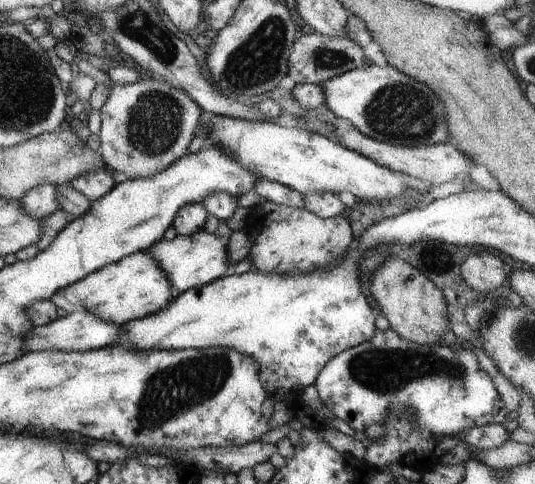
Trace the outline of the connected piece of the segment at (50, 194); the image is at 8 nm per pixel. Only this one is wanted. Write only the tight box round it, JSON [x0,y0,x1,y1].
[18,183,61,221]

